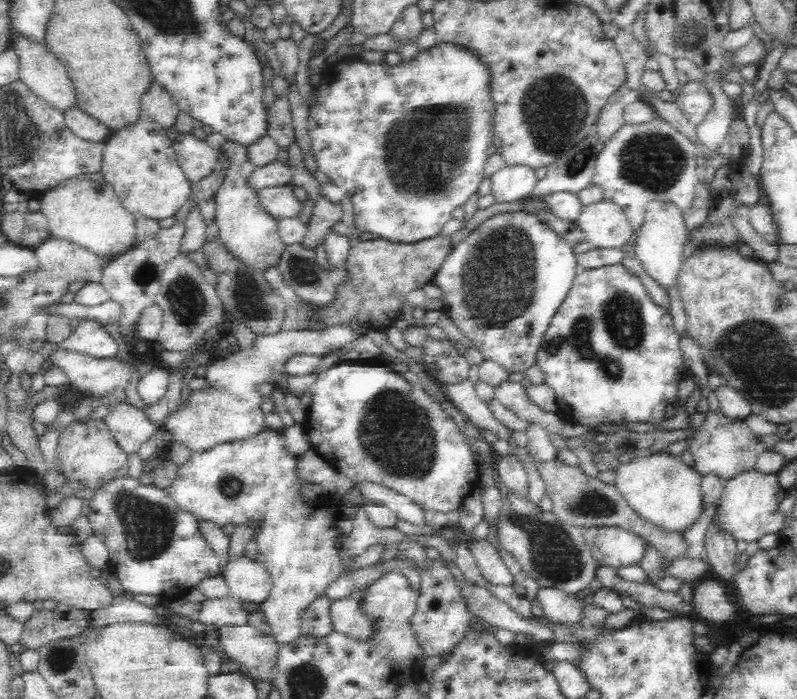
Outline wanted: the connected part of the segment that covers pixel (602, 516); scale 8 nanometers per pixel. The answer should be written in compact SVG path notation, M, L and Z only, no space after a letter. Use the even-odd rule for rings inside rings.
M552 460L538 467L538 471L545 483L545 494L552 500L551 512L556 515L558 521L577 527L600 525L616 526L629 530L642 540L648 540L658 552L664 552L666 559L681 557L684 552L684 541L680 533L664 533L663 530L648 524L642 517L636 516L632 507L618 492L615 484L606 484L599 478L588 476L582 466L571 466L560 460Z

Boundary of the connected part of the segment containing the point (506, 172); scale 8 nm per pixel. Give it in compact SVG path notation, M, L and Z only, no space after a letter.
M528 164L506 165L490 177L491 193L498 203L523 200L538 180L536 169Z

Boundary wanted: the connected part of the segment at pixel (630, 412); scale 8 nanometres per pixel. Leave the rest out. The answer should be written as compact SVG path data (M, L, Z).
M618 263L598 270L578 269L572 288L552 317L538 349L537 365L545 374L545 383L554 389L561 416L584 428L597 430L629 422L655 426L667 422L666 407L678 400L678 384L687 370L672 316L663 312L635 274Z

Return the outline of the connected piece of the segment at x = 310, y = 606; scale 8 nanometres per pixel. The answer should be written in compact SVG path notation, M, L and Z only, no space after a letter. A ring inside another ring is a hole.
M324 595L310 601L299 614L299 631L305 637L321 637L333 631L328 600Z

